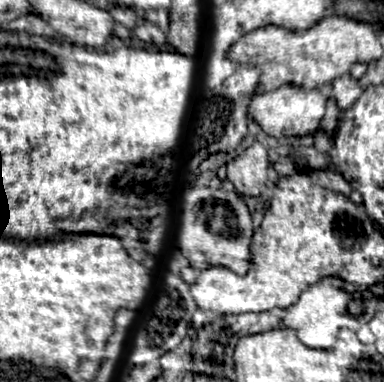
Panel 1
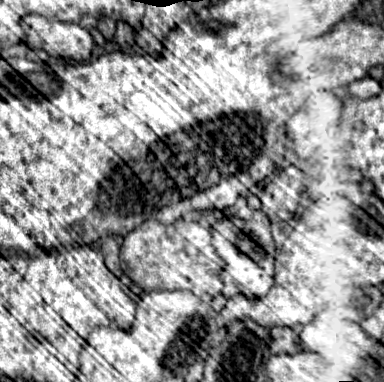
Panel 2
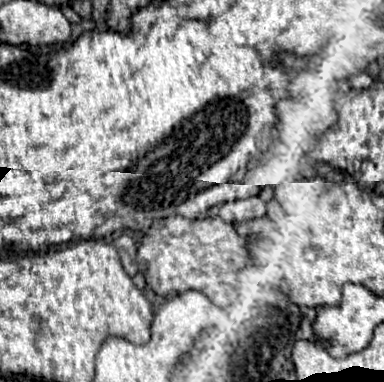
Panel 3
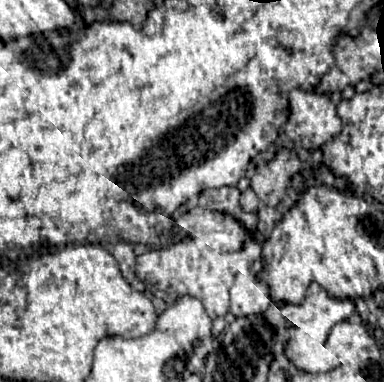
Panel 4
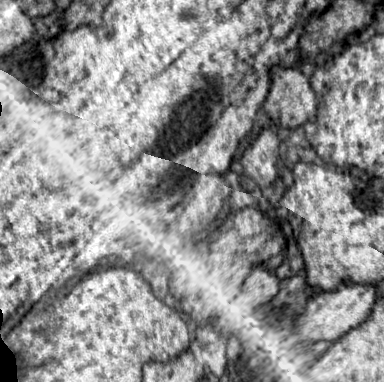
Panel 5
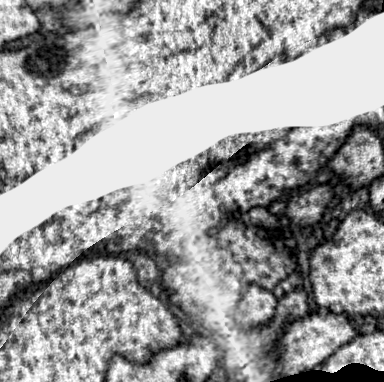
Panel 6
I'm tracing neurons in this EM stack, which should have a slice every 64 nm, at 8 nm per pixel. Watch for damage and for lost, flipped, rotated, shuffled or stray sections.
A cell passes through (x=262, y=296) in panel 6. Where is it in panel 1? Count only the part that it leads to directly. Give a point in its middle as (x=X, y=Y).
(x=213, y=218)

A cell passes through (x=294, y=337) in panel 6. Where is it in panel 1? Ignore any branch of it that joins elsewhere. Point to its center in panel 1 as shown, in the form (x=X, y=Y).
(x=327, y=306)

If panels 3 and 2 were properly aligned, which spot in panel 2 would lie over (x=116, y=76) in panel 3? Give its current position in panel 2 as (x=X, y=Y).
(x=138, y=84)

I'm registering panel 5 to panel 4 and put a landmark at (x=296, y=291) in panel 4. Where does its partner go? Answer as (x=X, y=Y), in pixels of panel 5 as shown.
(x=328, y=278)

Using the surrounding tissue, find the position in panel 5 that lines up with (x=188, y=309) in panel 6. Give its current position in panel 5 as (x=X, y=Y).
(x=198, y=316)

